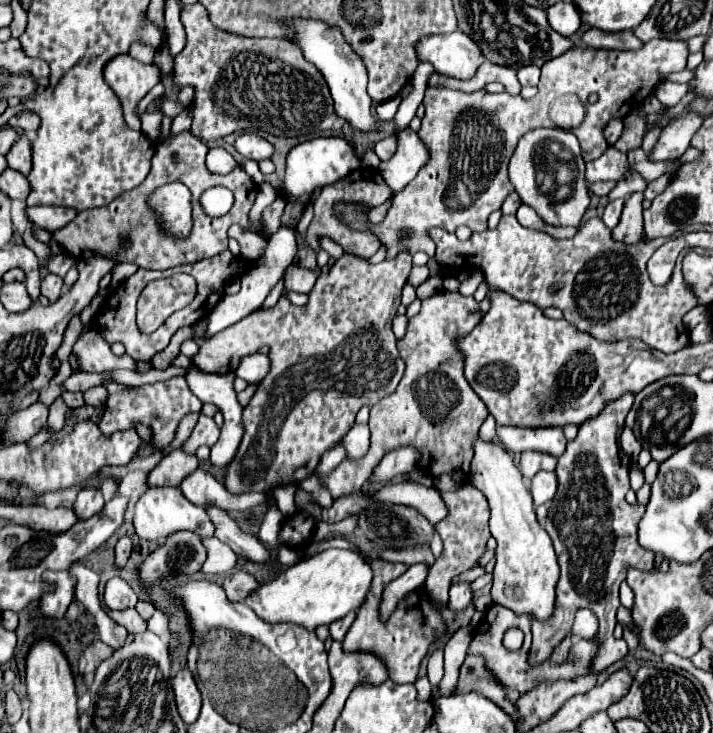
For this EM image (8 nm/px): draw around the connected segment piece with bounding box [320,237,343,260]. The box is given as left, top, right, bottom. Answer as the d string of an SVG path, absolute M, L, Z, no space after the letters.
M321 237L320 238L320 245L321 248L329 253L329 255L337 260L343 254L340 250L340 245L335 243L328 237Z

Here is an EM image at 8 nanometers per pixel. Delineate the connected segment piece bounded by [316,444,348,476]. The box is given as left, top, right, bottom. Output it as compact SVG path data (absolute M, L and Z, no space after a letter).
M336 444L336 446L330 448L328 452L324 452L324 456L322 456L316 472L322 474L322 476L328 476L330 472L334 472L334 468L338 468L338 466L346 460L346 456L348 456L348 454L346 454L346 448L344 448L342 444Z

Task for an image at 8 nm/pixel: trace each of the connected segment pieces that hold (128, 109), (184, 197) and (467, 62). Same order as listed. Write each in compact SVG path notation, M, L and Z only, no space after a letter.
M116 56L106 66L104 80L118 96L128 127L140 130L136 106L138 100L142 100L162 80L160 68L153 64L142 64L132 56Z
M172 182L162 186L150 202L158 212L163 222L163 229L167 236L187 238L192 230L191 192L180 182Z
M452 32L446 36L424 36L418 42L418 58L434 64L438 74L468 80L484 62L478 44L464 32Z

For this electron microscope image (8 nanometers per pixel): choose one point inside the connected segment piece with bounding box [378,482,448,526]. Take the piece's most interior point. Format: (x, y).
(413, 494)

